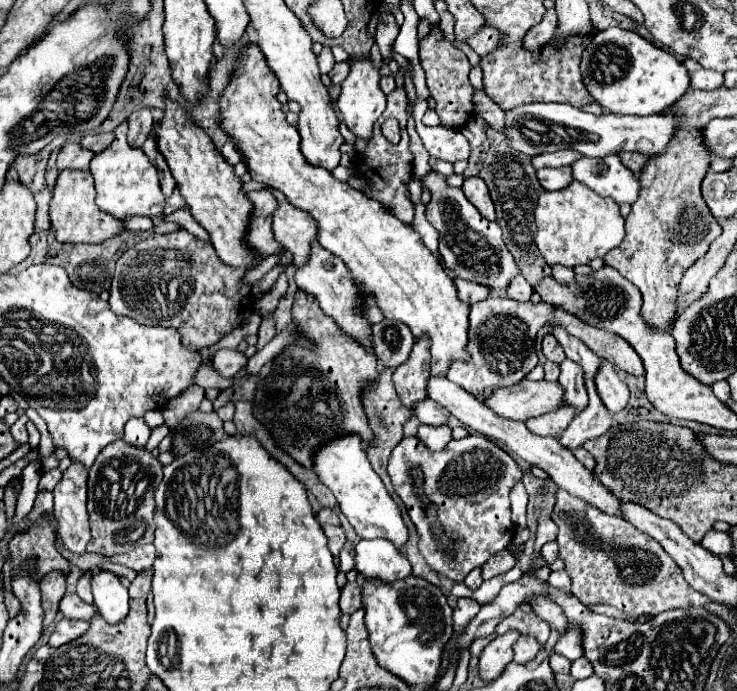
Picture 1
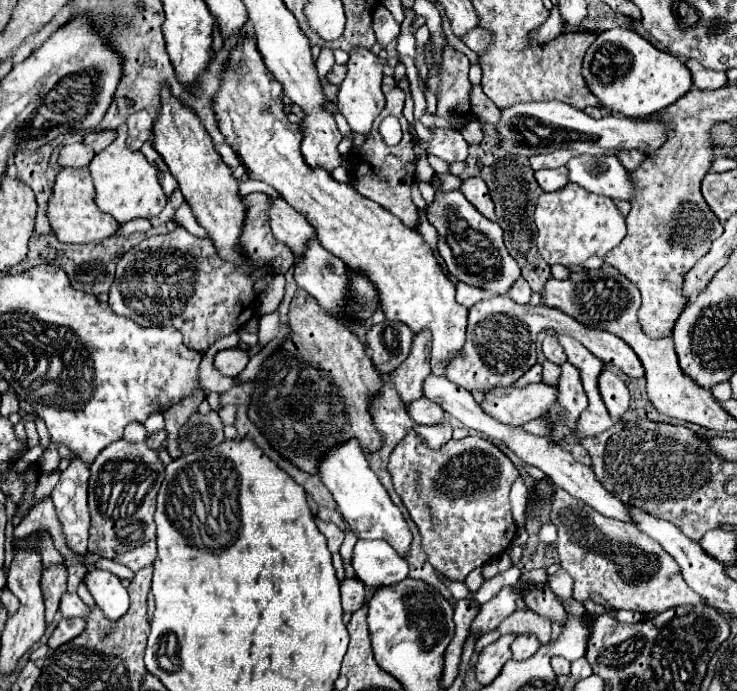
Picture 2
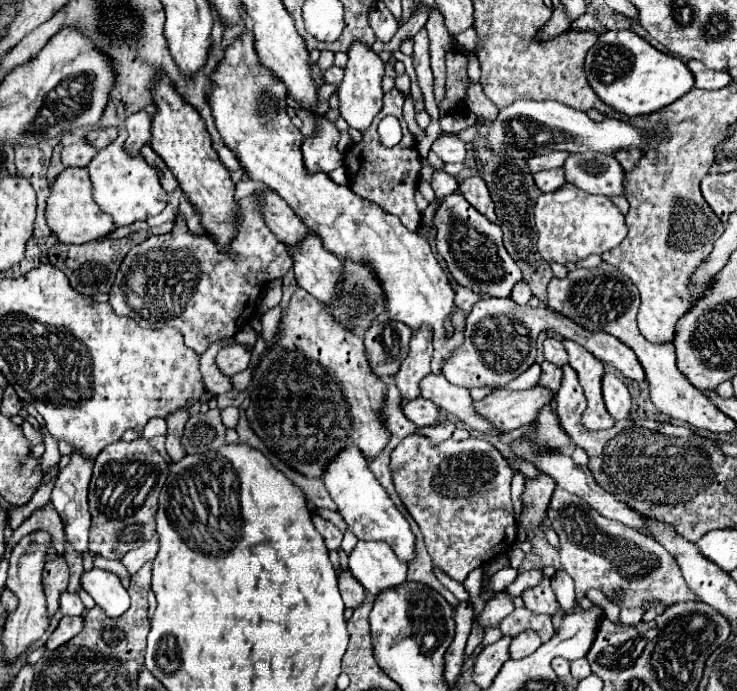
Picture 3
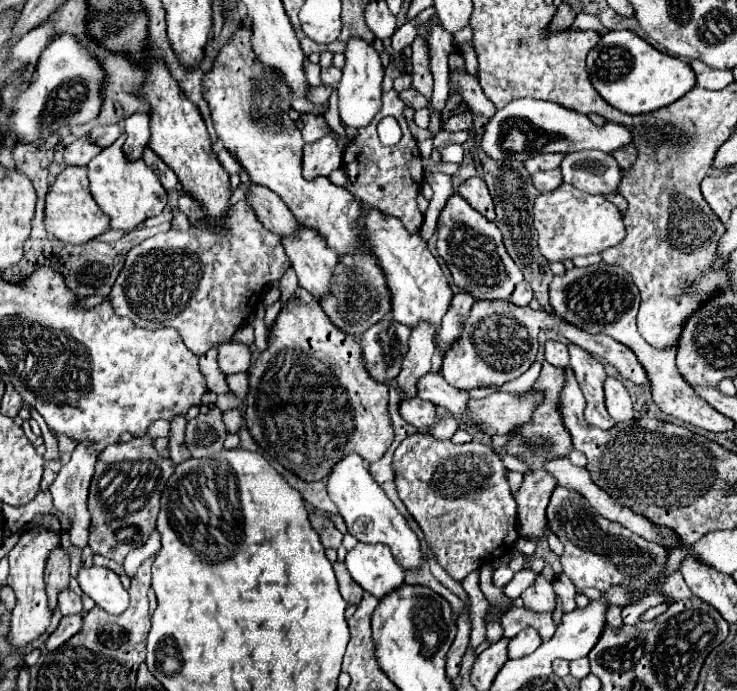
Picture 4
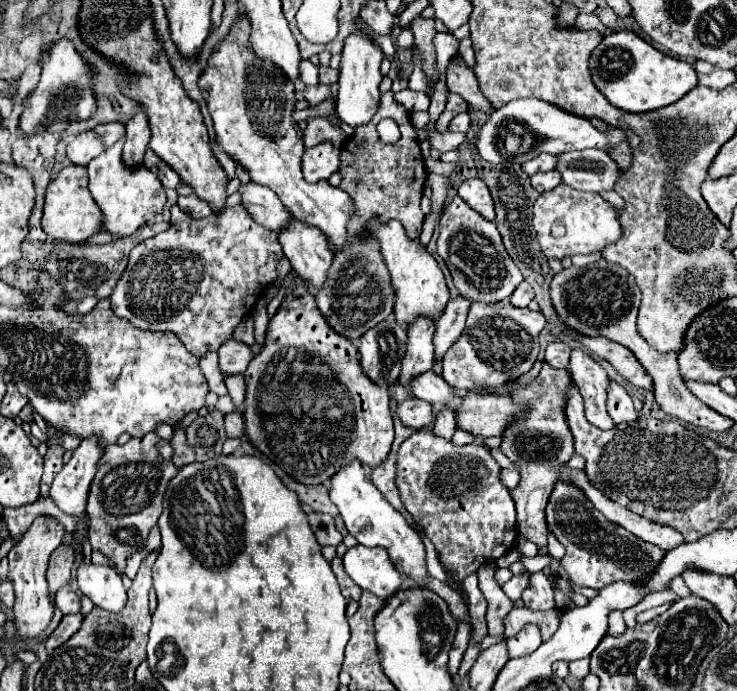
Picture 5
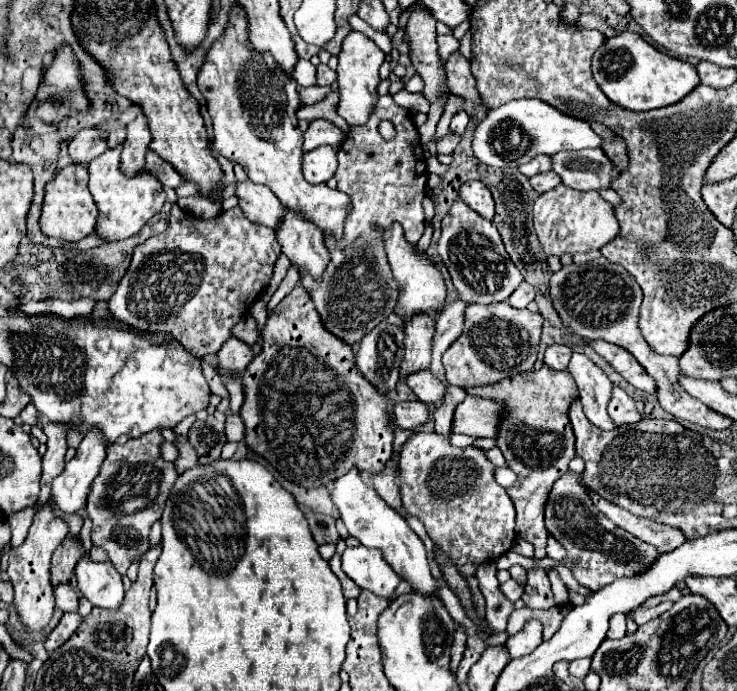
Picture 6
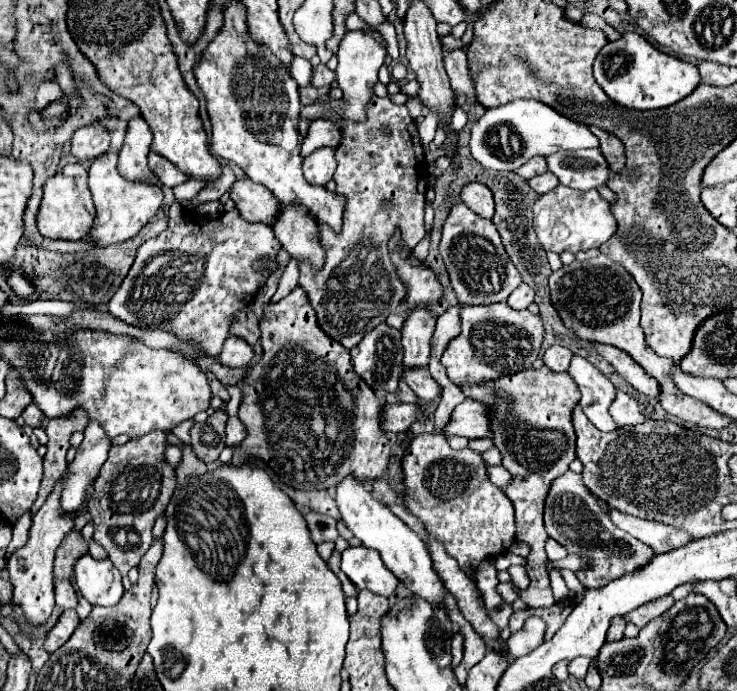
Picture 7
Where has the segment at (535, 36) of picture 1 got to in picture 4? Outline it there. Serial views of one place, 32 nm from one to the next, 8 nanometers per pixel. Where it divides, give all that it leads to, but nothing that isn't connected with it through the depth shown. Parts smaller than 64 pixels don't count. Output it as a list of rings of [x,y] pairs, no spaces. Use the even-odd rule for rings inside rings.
[[[560,4],[558,6],[558,10],[556,10],[556,14],[554,14],[554,18],[552,18],[552,22],[550,22],[550,34],[554,32],[564,32],[564,30],[568,30],[570,26],[572,26],[572,22],[574,22],[574,14],[572,14],[572,10],[568,8],[568,4]]]

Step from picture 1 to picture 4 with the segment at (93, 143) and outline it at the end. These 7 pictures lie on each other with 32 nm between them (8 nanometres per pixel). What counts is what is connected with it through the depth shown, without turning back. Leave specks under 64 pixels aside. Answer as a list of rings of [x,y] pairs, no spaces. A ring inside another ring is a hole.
[[[96,126],[92,132],[90,132],[90,138],[100,146],[100,148],[106,148],[110,146],[118,136],[120,136],[122,128],[120,126]]]

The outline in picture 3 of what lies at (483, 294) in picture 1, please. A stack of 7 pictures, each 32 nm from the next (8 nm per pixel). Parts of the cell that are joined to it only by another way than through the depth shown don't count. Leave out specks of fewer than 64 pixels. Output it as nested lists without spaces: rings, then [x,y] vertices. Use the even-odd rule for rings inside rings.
[[[458,286],[454,300],[456,300],[456,306],[458,306],[458,308],[464,308],[464,312],[468,314],[470,308],[472,308],[480,298],[482,298],[482,296],[480,296],[478,292],[474,292],[474,290],[466,288],[466,286]]]

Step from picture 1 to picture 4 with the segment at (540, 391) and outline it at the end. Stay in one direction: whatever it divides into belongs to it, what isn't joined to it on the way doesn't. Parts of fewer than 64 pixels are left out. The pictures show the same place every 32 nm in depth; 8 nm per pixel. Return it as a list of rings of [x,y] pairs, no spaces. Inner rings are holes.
[[[494,390],[486,398],[470,398],[468,412],[484,424],[486,434],[508,434],[532,420],[536,406],[544,402],[544,392],[532,390],[524,394],[510,394],[504,390]]]

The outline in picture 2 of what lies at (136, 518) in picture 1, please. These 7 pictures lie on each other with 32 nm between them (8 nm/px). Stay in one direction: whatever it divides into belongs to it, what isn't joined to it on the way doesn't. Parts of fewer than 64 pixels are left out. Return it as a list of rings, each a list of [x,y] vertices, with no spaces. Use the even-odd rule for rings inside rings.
[[[116,440],[106,446],[90,466],[88,508],[92,516],[88,552],[114,558],[156,536],[156,492],[164,480],[164,464],[146,444]]]

